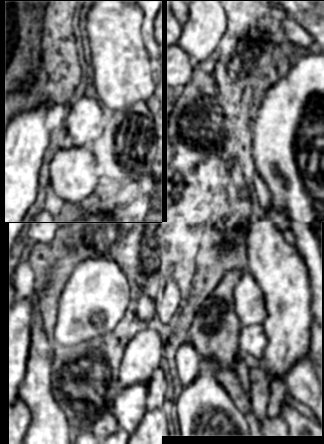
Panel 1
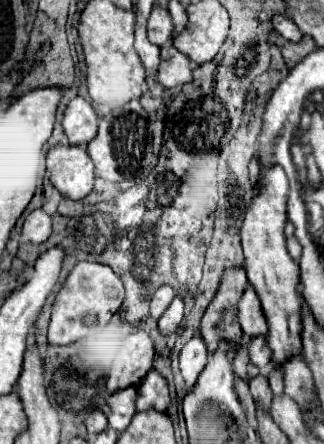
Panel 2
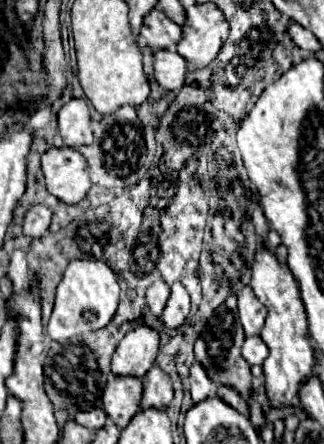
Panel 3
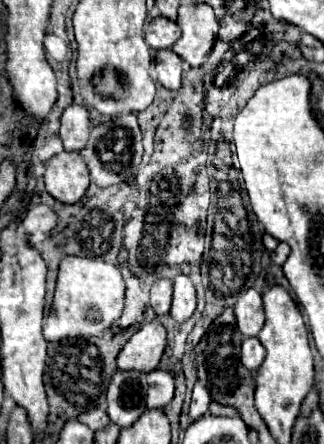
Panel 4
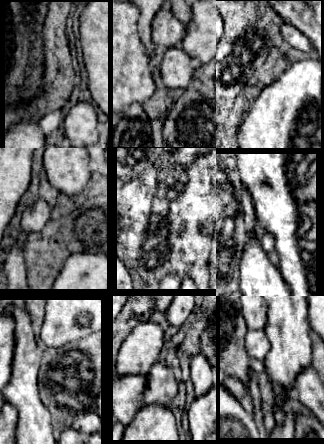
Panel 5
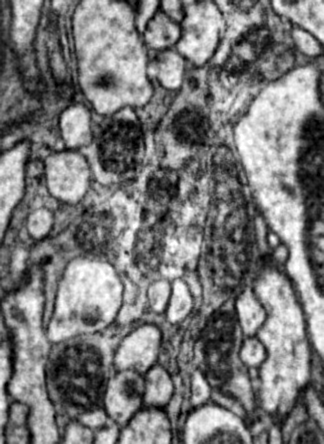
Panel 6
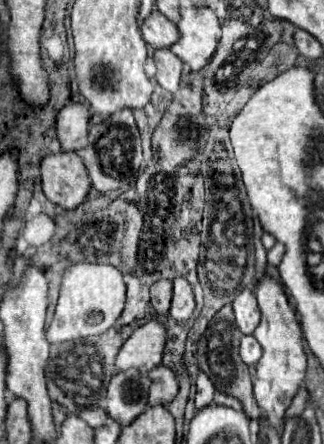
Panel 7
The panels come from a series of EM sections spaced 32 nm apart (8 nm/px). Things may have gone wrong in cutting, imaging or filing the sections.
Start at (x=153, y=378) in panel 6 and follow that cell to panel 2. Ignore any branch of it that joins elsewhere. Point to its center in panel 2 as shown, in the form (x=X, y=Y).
(x=153, y=394)

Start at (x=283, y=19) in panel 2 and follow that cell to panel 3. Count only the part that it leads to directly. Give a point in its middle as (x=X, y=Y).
(x=304, y=39)

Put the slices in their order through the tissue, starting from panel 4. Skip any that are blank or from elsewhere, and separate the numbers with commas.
4, 7, 6, 3, 5, 1, 2

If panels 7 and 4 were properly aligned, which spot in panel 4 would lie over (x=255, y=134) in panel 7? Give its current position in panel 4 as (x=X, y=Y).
(x=256, y=138)

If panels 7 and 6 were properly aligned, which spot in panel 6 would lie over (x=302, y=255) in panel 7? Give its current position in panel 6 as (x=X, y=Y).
(x=308, y=255)

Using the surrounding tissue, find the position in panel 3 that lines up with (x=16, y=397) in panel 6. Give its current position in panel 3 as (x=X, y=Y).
(x=13, y=392)

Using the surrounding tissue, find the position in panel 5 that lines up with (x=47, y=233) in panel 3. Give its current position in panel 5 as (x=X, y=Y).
(x=46, y=226)

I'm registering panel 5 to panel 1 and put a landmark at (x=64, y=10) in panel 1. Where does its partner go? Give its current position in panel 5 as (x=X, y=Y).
(x=59, y=17)

